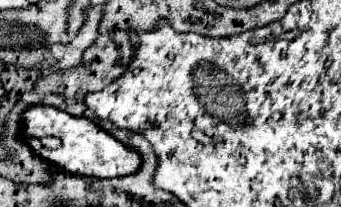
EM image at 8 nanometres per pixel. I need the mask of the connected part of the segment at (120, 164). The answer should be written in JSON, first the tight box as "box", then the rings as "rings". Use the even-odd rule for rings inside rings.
{"box":[22,105,142,179],"rings":[[[34,105],[22,115],[22,121],[24,121],[22,135],[24,135],[26,143],[34,149],[34,153],[48,159],[50,163],[58,165],[66,173],[86,175],[86,177],[94,175],[100,179],[124,177],[124,175],[136,173],[142,165],[142,155],[136,149],[126,147],[124,143],[114,139],[110,133],[106,133],[102,127],[98,127],[94,121],[90,121],[86,117],[76,117],[76,115],[70,115],[66,111],[60,111],[56,107],[48,107],[48,105]],[[44,137],[58,137],[62,141],[62,145],[56,149],[46,149],[42,145]]]}

